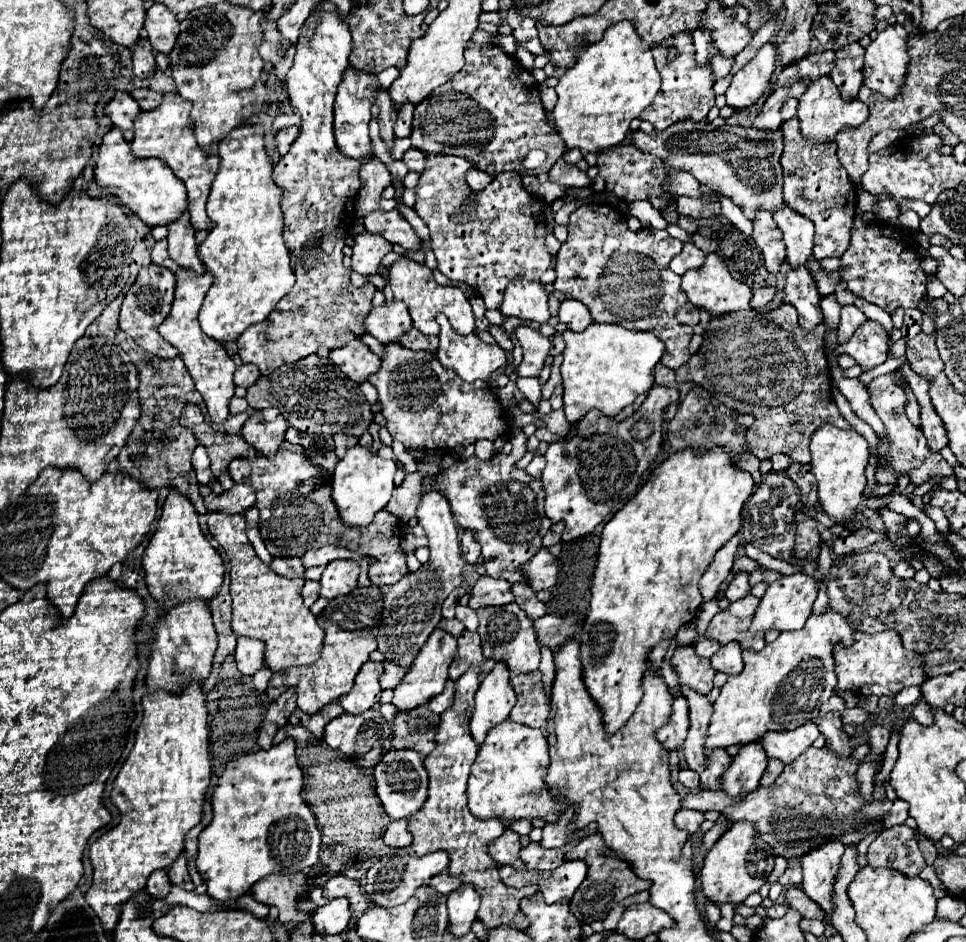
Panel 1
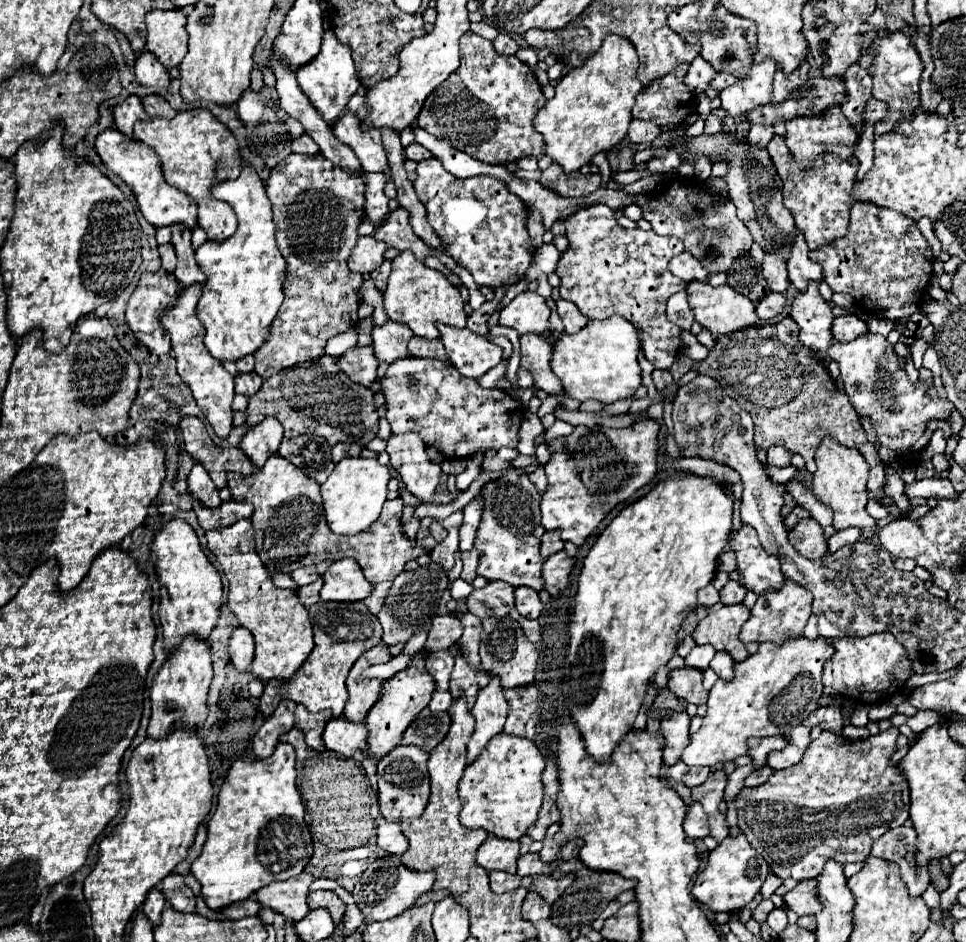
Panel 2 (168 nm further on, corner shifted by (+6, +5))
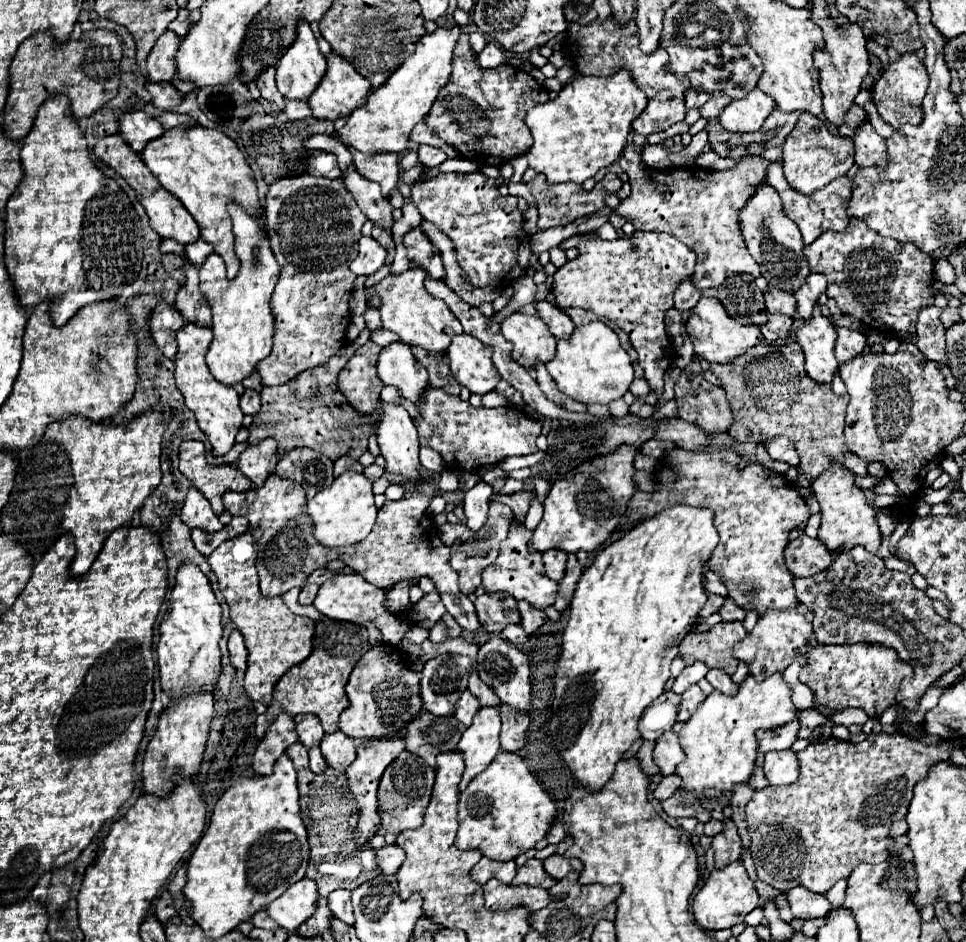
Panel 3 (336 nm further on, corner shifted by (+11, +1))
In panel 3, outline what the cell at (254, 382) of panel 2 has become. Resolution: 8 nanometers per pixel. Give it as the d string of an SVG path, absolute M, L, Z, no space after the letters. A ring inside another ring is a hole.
M246 389L240 395L240 407L246 415L254 415L260 409L260 393L254 389Z

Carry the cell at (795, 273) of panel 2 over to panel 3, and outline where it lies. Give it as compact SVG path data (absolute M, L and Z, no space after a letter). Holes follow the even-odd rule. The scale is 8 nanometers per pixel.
M810 273L808 279L804 281L804 287L800 287L800 291L794 293L796 301L798 301L798 315L802 319L808 319L812 315L812 307L814 301L818 301L820 293L826 291L826 277L818 275L818 273Z

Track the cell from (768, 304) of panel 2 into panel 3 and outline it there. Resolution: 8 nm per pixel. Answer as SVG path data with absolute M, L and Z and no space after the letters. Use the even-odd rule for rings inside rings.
M768 315L768 321L760 325L760 331L766 337L766 341L776 341L788 335L790 325L792 325L792 319L788 319L788 315Z

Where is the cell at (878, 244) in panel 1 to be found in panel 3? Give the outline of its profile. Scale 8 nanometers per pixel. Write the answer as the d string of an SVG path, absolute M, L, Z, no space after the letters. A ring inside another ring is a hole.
M856 217L850 219L846 231L828 231L804 247L804 257L808 259L810 271L826 275L826 295L836 299L842 313L860 319L870 329L912 335L916 333L916 313L934 301L934 259L912 243L878 235Z

